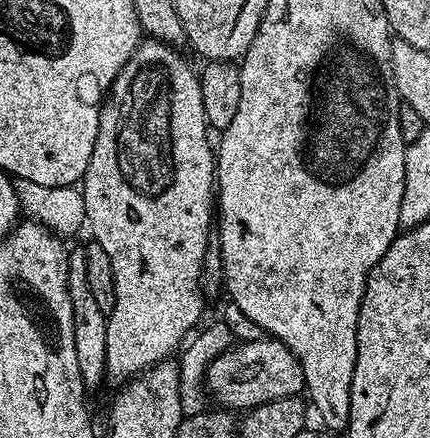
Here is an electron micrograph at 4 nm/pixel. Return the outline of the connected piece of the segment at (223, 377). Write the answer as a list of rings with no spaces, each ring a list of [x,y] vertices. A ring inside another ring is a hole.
[[[262,336],[251,342],[240,341],[208,362],[205,375],[205,390],[208,395],[211,393],[219,401],[216,403],[220,407],[232,412],[246,412],[252,406],[260,406],[269,400],[302,395],[305,387],[298,356],[285,344],[278,342],[277,339]]]

